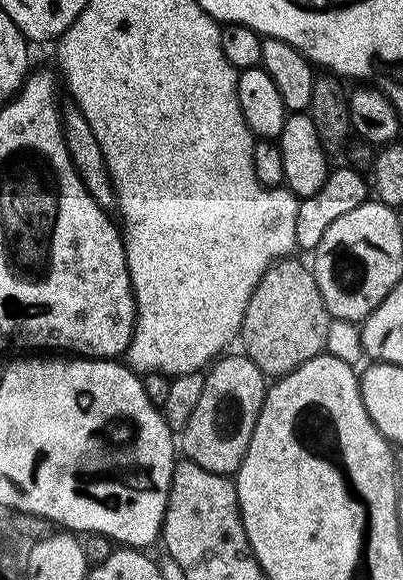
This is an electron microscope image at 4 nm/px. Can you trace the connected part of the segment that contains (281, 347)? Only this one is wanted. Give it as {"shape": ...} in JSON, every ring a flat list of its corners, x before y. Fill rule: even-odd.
{"shape":[[293,256,279,259,264,272,242,318,239,337,242,349,267,378,283,377,325,350,332,317,312,269,297,259]]}

